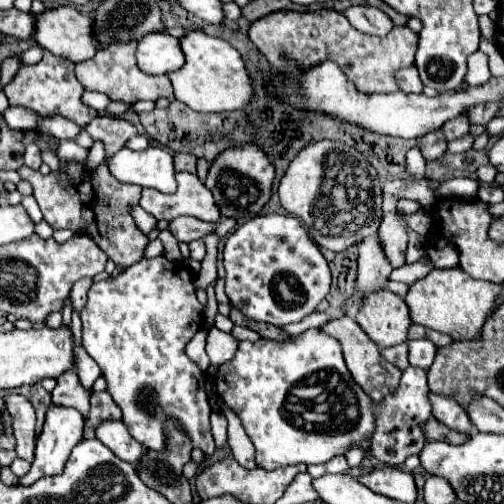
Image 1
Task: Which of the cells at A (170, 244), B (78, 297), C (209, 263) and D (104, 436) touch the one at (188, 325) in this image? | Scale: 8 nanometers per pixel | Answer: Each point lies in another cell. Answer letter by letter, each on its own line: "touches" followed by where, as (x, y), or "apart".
A: touches (173, 260)
B: touches (87, 297)
C: touches (194, 282)
D: touches (132, 436)

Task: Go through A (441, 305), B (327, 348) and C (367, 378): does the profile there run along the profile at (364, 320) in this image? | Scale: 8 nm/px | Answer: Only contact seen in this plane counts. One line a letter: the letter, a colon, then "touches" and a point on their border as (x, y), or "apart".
A: touches (408, 310)
B: apart
C: touches (367, 334)

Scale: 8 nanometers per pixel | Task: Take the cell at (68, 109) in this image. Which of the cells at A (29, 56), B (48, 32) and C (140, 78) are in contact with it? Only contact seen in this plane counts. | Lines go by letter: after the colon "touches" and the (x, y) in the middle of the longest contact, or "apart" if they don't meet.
A: touches (36, 62)
B: touches (59, 56)
C: touches (78, 78)

